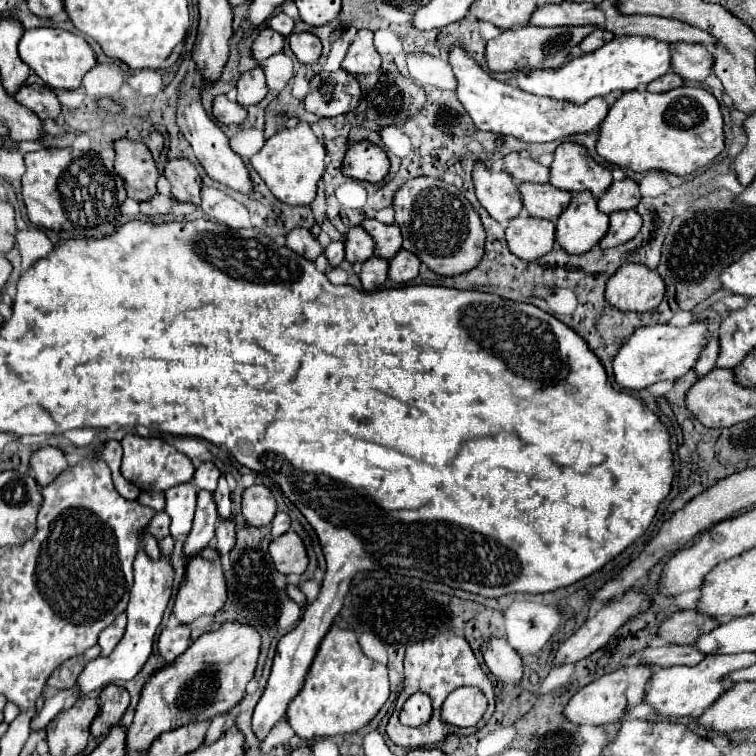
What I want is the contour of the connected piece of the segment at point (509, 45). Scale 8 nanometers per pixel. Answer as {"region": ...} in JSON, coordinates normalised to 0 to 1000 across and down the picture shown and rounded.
{"region":[[[688,34],[667,40],[659,50],[643,58],[643,82],[651,95],[680,95],[688,90],[738,90],[746,85],[751,66],[765,61],[788,34],[743,34],[743,37],[709,37]]]}

